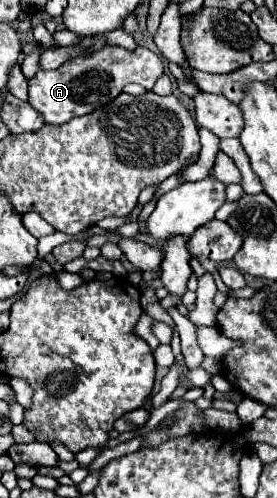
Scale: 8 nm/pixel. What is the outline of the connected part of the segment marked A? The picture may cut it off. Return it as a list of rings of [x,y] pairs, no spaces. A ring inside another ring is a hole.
[[[104,46],[88,56],[76,56],[62,64],[58,70],[40,70],[30,80],[28,102],[36,108],[46,124],[66,124],[76,116],[84,116],[112,102],[126,84],[136,82],[148,92],[154,88],[156,80],[164,74],[164,62],[152,50],[136,46],[132,52],[120,46]]]

